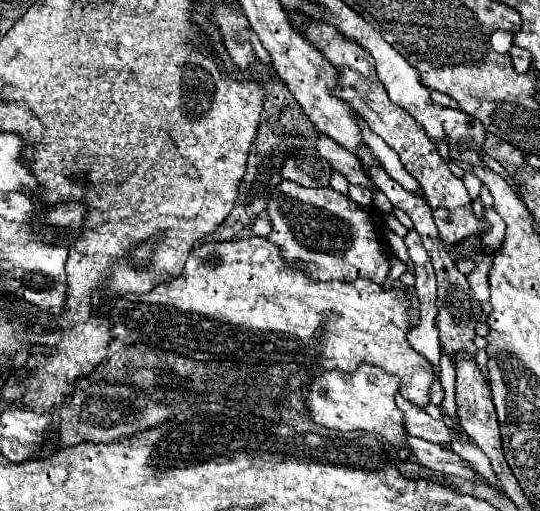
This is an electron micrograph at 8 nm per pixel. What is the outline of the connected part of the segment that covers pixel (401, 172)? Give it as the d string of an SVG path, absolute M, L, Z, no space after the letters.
M360 121L360 129L362 129L362 133L364 133L364 143L366 143L366 145L374 151L374 155L380 159L380 163L382 163L384 169L386 169L386 173L388 173L390 177L394 177L394 181L398 181L404 189L422 195L418 181L404 169L404 165L400 163L398 153L392 151L378 135L374 135L374 131L370 131L368 125L362 125L362 121Z

